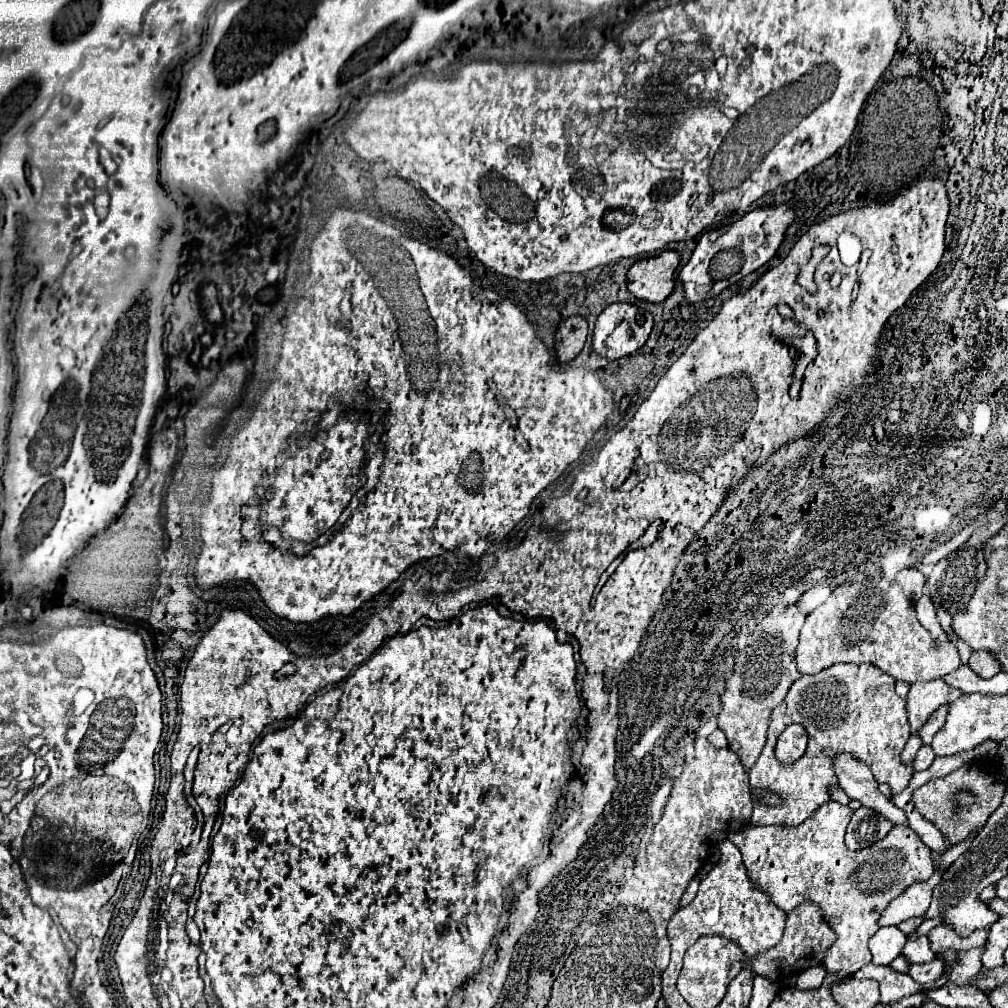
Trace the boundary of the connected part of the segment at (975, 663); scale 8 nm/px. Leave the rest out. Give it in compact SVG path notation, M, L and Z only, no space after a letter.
M974 651L968 664L977 675L984 679L989 679L1000 672L998 660L986 651Z

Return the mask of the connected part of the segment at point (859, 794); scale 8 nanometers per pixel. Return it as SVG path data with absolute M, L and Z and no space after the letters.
M840 753L834 767L840 787L850 799L858 799L864 807L880 813L894 825L906 825L906 813L878 791L878 783L864 763L852 759L848 753Z

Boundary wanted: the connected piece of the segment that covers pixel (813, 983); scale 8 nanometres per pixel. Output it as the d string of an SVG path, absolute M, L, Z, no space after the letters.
M816 965L816 967L810 967L806 971L800 971L794 985L798 989L816 989L822 985L824 977L826 977L826 969L822 965Z

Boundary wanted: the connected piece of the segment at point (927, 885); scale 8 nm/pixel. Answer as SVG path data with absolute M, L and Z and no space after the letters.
M936 869L934 875L924 881L924 883L914 883L910 885L900 897L896 897L884 911L884 915L880 917L880 925L898 925L910 917L918 917L920 911L928 909L928 899L932 897L932 889L940 883L940 879L944 877L944 871Z

